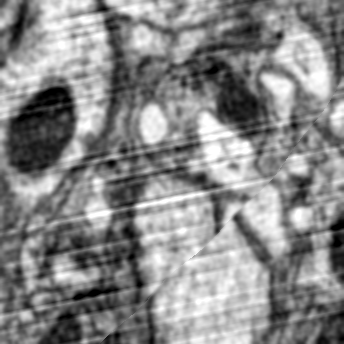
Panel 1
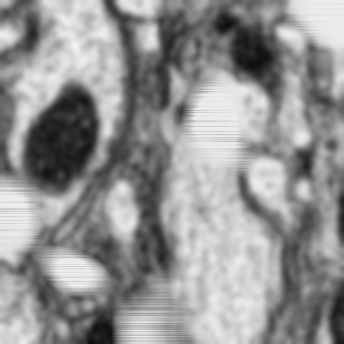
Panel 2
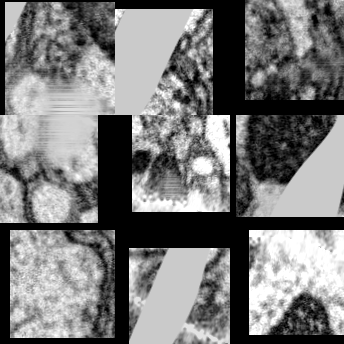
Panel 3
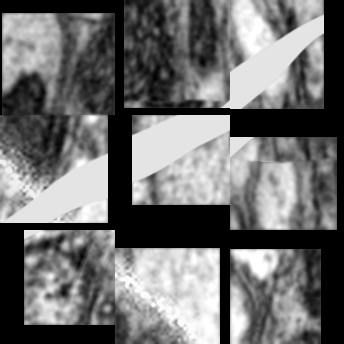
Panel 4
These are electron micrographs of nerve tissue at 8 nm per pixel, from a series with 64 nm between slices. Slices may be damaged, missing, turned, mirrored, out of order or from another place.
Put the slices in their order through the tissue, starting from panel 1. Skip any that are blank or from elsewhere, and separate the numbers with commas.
1, 2, 3, 4

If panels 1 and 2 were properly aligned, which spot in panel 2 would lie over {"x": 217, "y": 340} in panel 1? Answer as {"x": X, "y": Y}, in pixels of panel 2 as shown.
{"x": 233, "y": 320}

